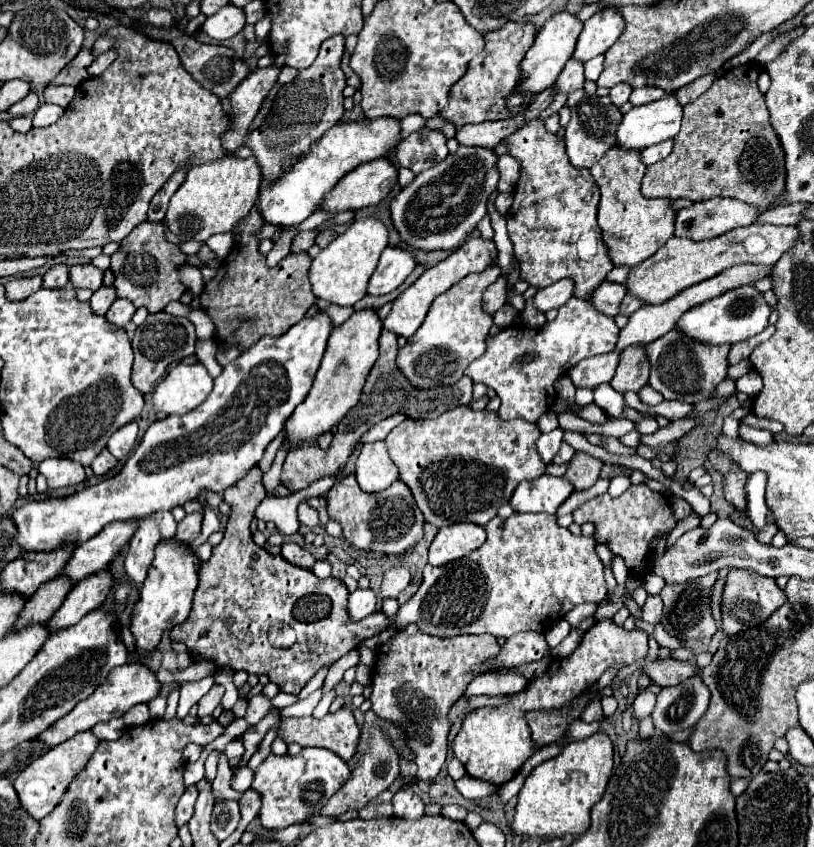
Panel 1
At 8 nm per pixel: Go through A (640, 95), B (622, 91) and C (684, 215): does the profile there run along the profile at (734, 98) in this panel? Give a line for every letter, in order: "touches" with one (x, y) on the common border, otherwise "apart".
A: apart
B: apart
C: touches (731, 197)

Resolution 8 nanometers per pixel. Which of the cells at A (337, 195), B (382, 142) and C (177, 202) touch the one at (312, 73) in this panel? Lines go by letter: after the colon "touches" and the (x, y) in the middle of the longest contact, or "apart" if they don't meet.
A: apart
B: touches (302, 156)
C: touches (258, 166)

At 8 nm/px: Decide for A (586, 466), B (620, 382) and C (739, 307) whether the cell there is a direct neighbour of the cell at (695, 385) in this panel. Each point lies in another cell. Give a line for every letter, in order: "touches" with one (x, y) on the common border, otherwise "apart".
A: apart
B: touches (649, 363)
C: touches (699, 342)

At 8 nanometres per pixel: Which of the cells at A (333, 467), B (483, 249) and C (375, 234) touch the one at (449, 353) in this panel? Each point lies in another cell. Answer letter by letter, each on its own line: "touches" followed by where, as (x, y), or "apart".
A: touches (416, 387)
B: touches (445, 291)
C: apart

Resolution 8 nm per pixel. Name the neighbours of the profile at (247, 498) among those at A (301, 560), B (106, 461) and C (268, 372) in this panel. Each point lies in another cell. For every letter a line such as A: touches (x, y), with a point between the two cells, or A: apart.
A: touches (293, 564)
B: apart
C: touches (239, 479)

